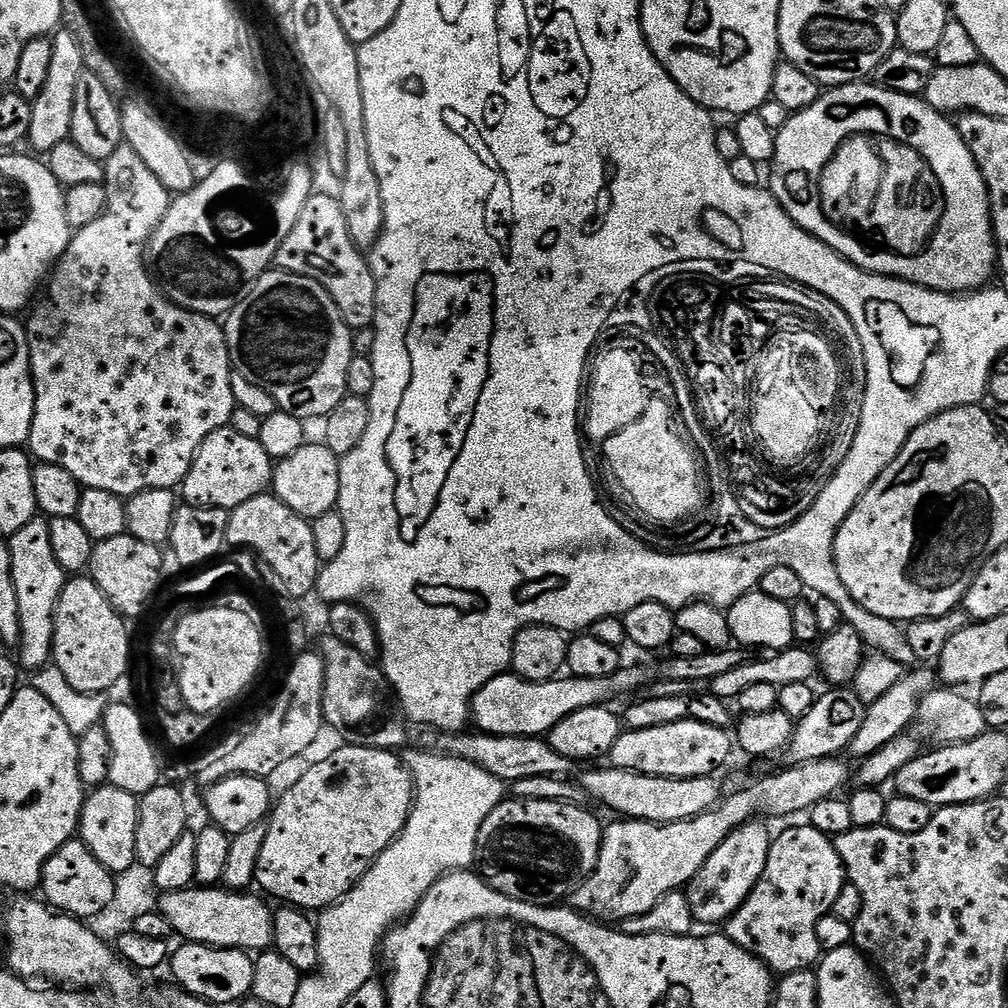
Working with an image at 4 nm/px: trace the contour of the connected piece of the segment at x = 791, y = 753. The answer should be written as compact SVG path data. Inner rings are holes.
M836 686L825 694L817 695L810 714L795 721L792 741L788 743L786 758L788 764L805 764L815 760L831 760L839 757L854 742L854 734L862 727L865 705L851 687Z

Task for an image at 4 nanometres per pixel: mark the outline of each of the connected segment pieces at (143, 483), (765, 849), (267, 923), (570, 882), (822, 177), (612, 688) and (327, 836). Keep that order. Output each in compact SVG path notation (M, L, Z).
M127 146L114 150L114 154L104 164L103 186L106 190L104 213L73 235L67 250L61 254L50 273L50 279L43 289L44 297L42 297L42 292L31 309L32 317L26 320L32 385L36 395L34 422L27 447L39 463L62 466L62 470L74 474L74 478L84 488L110 490L114 494L127 498L137 496L146 490L159 488L176 490L183 485L186 474L196 457L196 451L200 449L202 442L206 442L206 438L210 438L214 430L229 427L232 423L232 412L236 408L236 399L232 389L234 369L232 359L228 357L228 339L224 336L223 327L213 317L199 316L197 312L188 312L172 303L160 291L149 265L145 263L148 241L152 239L157 226L168 213L170 193L166 190L166 186L162 186L162 182L154 178L150 166L146 166L146 162L142 162L142 158L138 158L138 154L134 154L134 150Z
M757 818L732 831L687 885L686 895L695 923L725 923L753 892L754 886L765 873L766 862L769 860L772 833L765 824L765 821Z
M193 886L177 892L163 893L158 900L158 911L164 915L166 922L170 922L173 933L177 937L181 936L181 941L209 944L215 948L241 948L249 954L259 954L273 947L274 912L271 907L268 909L267 899L259 895L251 896L252 894L248 890L225 890L220 886Z
M501 800L486 822L482 822L482 830L478 834L475 867L479 876L494 890L518 902L556 906L567 901L572 891L596 870L604 841L604 828L599 818L580 806L563 800Z
M875 82L841 84L839 88L828 88L816 99L814 106L791 113L786 126L782 126L782 130L776 133L776 153L770 171L770 191L786 210L788 217L802 230L806 230L811 236L834 249L839 256L866 272L874 272L877 276L891 276L893 280L905 280L935 292L963 294L985 287L991 281L988 279L991 276L993 279L997 271L996 239L992 237L992 207L988 201L988 187L978 170L978 162L966 146L955 123L945 113L934 110L919 96L894 94L894 90L882 90Z
M621 666L612 676L606 678L582 678L572 676L534 682L524 680L515 674L495 676L482 690L474 694L470 705L470 720L479 731L490 736L538 736L543 737L562 718L578 710L607 705L615 696L636 692L644 683L647 685L648 672L644 668Z
M340 746L337 752L329 754L325 760L317 762L313 768L308 768L284 793L279 793L278 799L275 801L274 807L271 809L270 815L267 817L266 823L266 842L262 842L262 854L258 854L258 866L256 867L255 883L260 884L259 891L267 894L269 897L277 896L280 902L285 905L299 908L301 910L312 910L308 908L316 908L315 910L323 910L337 904L344 895L355 886L366 874L366 870L370 870L370 866L382 854L382 850L389 848L397 838L400 837L401 830L406 826L408 816L412 813L414 807L414 785L412 783L412 773L408 771L407 763L403 759L400 760L395 751L387 748L358 748L355 746Z

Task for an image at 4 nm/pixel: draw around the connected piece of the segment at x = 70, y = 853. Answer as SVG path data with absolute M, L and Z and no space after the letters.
M73 838L67 840L46 862L40 875L39 891L44 892L42 900L49 908L65 916L75 916L77 920L87 922L92 915L101 913L113 901L115 880L115 875L110 870L106 870L106 866L102 866L102 862L94 858L94 854L90 854L88 847L79 838Z

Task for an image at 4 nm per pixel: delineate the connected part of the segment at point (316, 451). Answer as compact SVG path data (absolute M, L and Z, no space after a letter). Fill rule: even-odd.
M305 442L285 460L275 461L272 469L271 491L283 504L290 506L294 514L311 522L322 518L322 514L333 511L340 502L340 461L322 442Z

